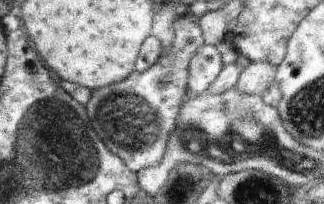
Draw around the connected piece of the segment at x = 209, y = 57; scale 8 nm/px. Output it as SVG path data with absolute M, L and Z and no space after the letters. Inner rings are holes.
M205 43L202 44L189 61L187 88L196 95L202 95L209 90L223 66L217 48Z

